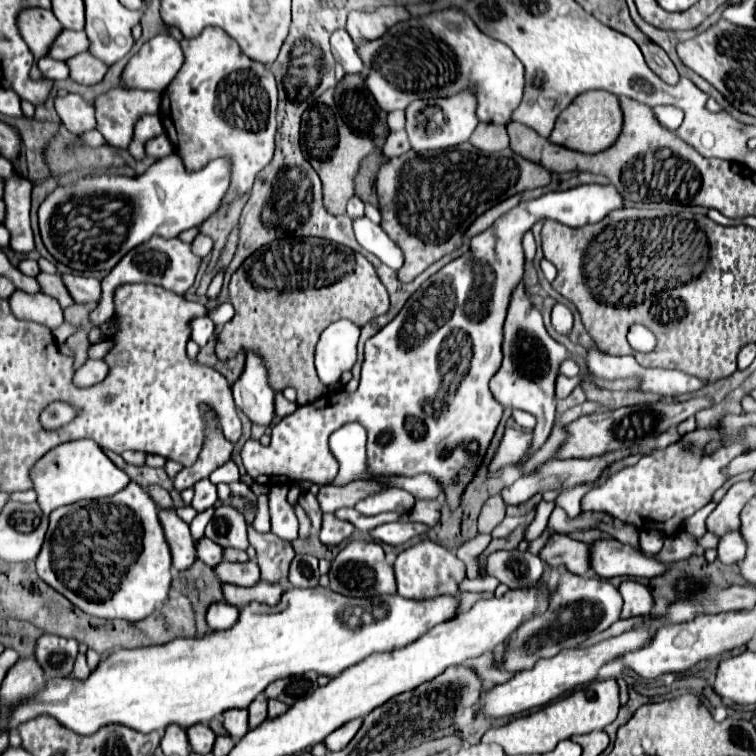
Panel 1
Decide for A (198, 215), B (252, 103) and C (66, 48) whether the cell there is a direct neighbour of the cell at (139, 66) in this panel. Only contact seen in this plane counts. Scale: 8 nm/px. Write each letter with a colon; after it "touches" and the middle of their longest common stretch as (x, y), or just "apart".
A: apart
B: touches (179, 69)
C: apart

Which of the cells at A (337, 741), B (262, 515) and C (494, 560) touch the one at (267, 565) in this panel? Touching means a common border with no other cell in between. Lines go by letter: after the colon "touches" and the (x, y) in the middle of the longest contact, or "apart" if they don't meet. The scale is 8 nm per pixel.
A: apart
B: touches (253, 519)
C: apart

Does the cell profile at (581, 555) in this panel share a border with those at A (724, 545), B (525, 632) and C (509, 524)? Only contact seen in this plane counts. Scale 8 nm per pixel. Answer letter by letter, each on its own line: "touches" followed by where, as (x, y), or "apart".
A: apart
B: touches (569, 571)
C: apart

